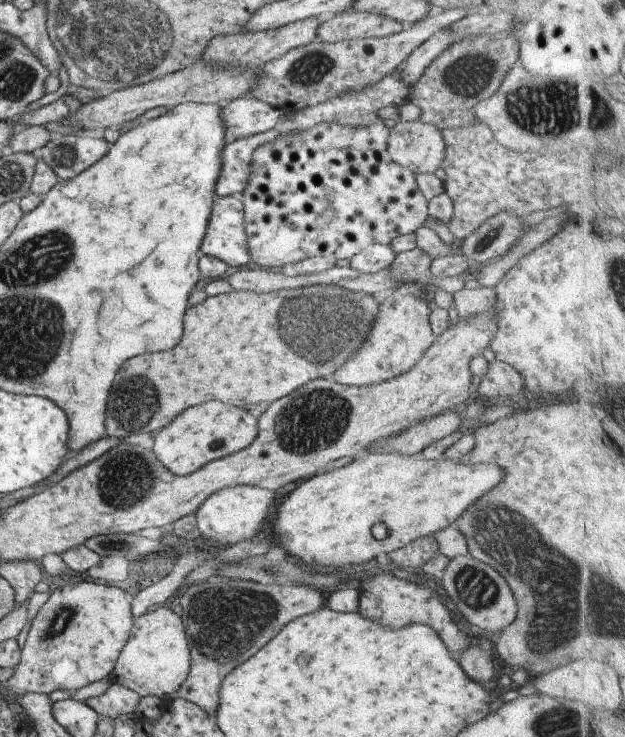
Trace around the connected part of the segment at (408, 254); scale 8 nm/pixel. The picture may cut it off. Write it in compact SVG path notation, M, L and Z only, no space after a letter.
M418 248L395 254L388 267L389 277L398 284L417 283L424 285L425 272L432 260Z

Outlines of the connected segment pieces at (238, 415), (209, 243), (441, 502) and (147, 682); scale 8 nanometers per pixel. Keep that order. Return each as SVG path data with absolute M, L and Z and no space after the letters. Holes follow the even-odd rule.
M205 402L201 406L183 410L167 426L160 428L154 437L152 451L169 472L185 476L208 462L249 446L256 436L257 419L247 410L221 402Z
M213 196L206 231L199 245L200 255L222 260L227 266L245 266L250 260L239 196Z
M388 449L371 452L338 469L326 469L305 478L279 503L273 534L289 556L311 568L355 566L453 524L467 506L493 488L501 476L501 470L491 464L465 466L463 462L441 457L426 459ZM373 524L386 524L383 540L376 540L371 534Z
M151 608L133 619L130 634L118 654L109 682L131 689L135 695L175 697L190 669L190 648L179 616L169 608Z

